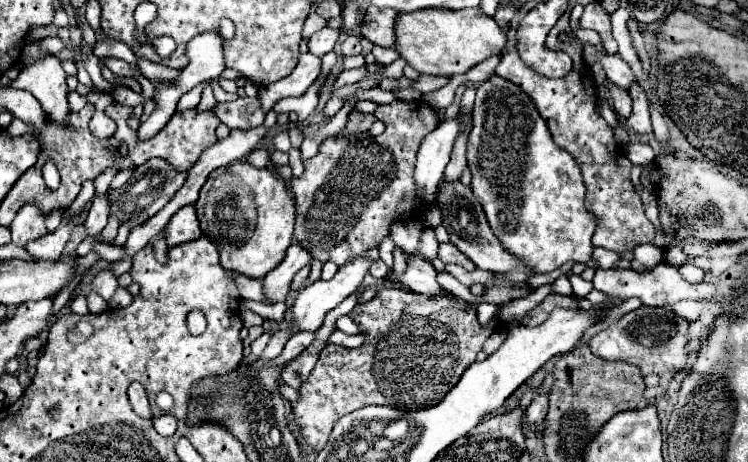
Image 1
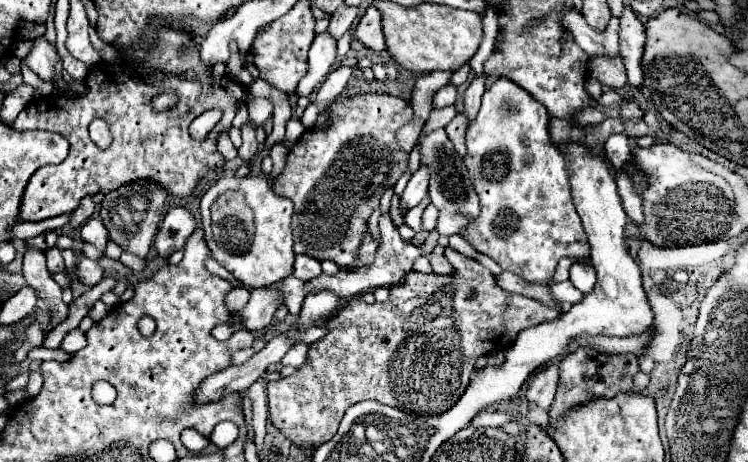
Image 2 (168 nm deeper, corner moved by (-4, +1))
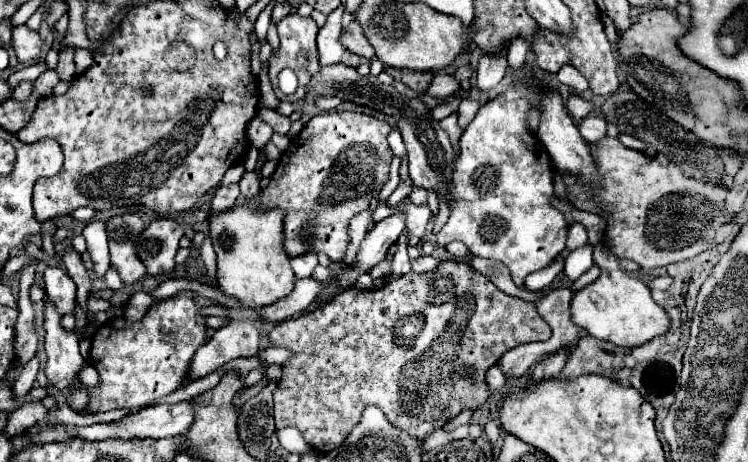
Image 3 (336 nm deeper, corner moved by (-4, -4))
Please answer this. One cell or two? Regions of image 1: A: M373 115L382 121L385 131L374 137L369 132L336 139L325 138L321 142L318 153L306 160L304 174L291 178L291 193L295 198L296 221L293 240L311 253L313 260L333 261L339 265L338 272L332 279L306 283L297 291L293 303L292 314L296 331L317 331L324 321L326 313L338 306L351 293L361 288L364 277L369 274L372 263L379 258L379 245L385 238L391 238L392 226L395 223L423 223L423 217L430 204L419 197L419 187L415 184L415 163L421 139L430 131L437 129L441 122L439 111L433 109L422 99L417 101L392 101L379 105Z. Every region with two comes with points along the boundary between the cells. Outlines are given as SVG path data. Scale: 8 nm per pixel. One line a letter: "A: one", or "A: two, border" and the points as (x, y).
A: two, border (376, 246), (367, 249), (352, 260), (339, 266)

